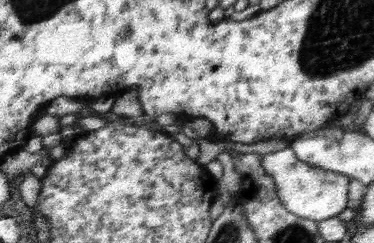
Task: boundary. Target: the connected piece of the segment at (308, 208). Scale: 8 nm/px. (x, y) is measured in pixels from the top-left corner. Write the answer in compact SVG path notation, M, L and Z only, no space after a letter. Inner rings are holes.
M290 146L266 155L263 158L263 167L275 179L275 190L282 206L296 216L313 221L323 221L340 214L348 204L348 182L350 177L334 170L324 170L320 166L312 166L298 158Z

